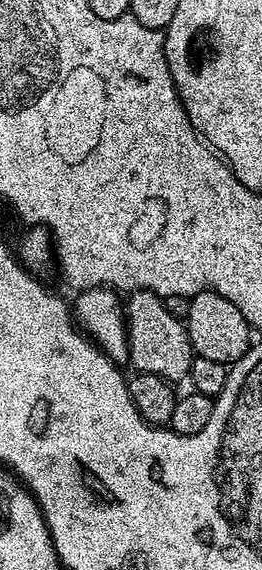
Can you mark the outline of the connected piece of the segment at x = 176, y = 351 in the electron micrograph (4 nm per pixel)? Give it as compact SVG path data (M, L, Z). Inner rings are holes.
M134 291L127 299L128 303L123 304L128 332L127 362L136 366L135 370L141 375L157 375L169 381L187 380L194 358L187 326L174 318L170 309L166 309L163 298L153 291Z

